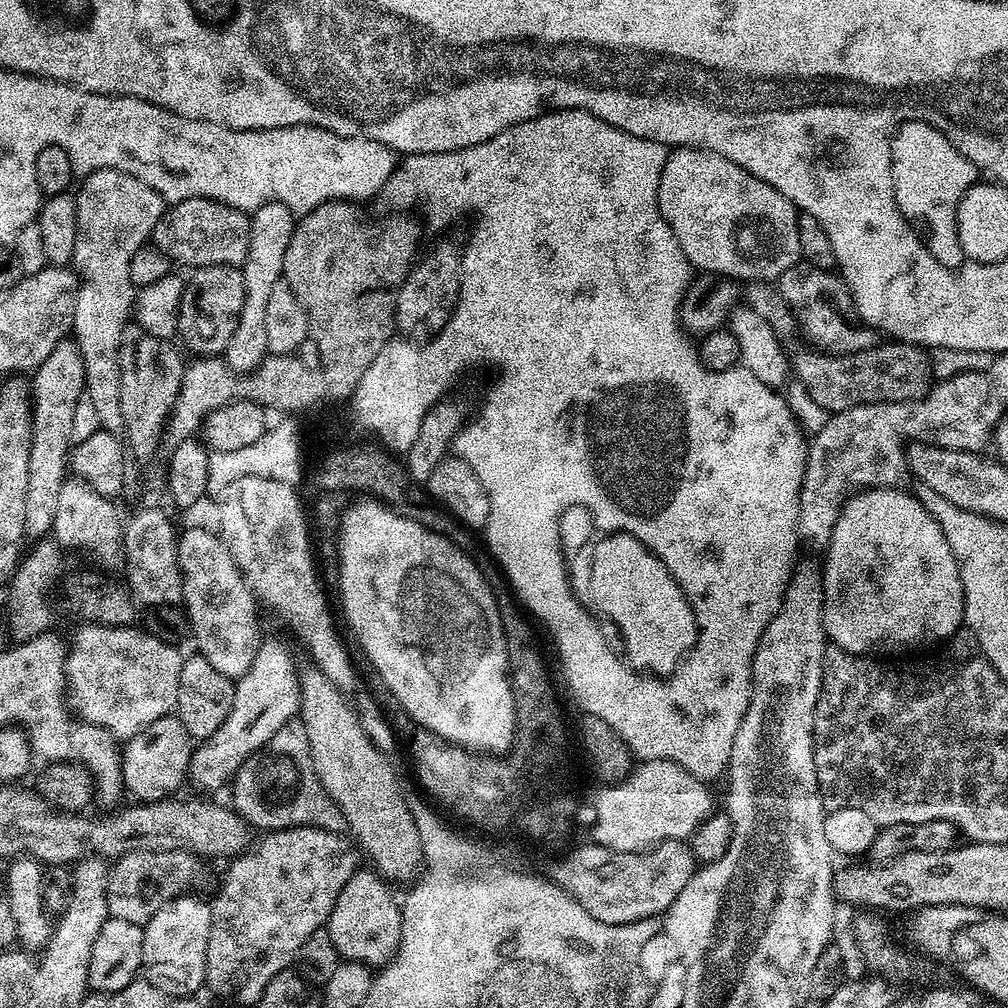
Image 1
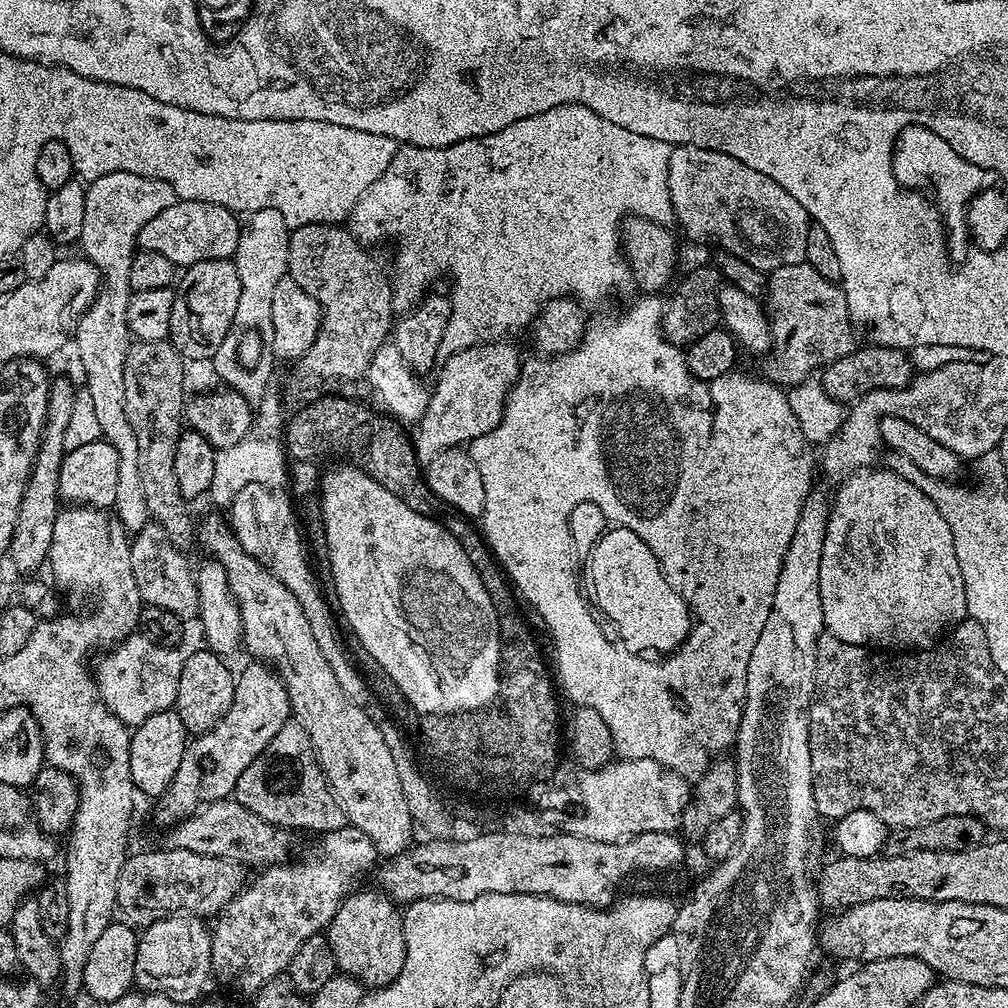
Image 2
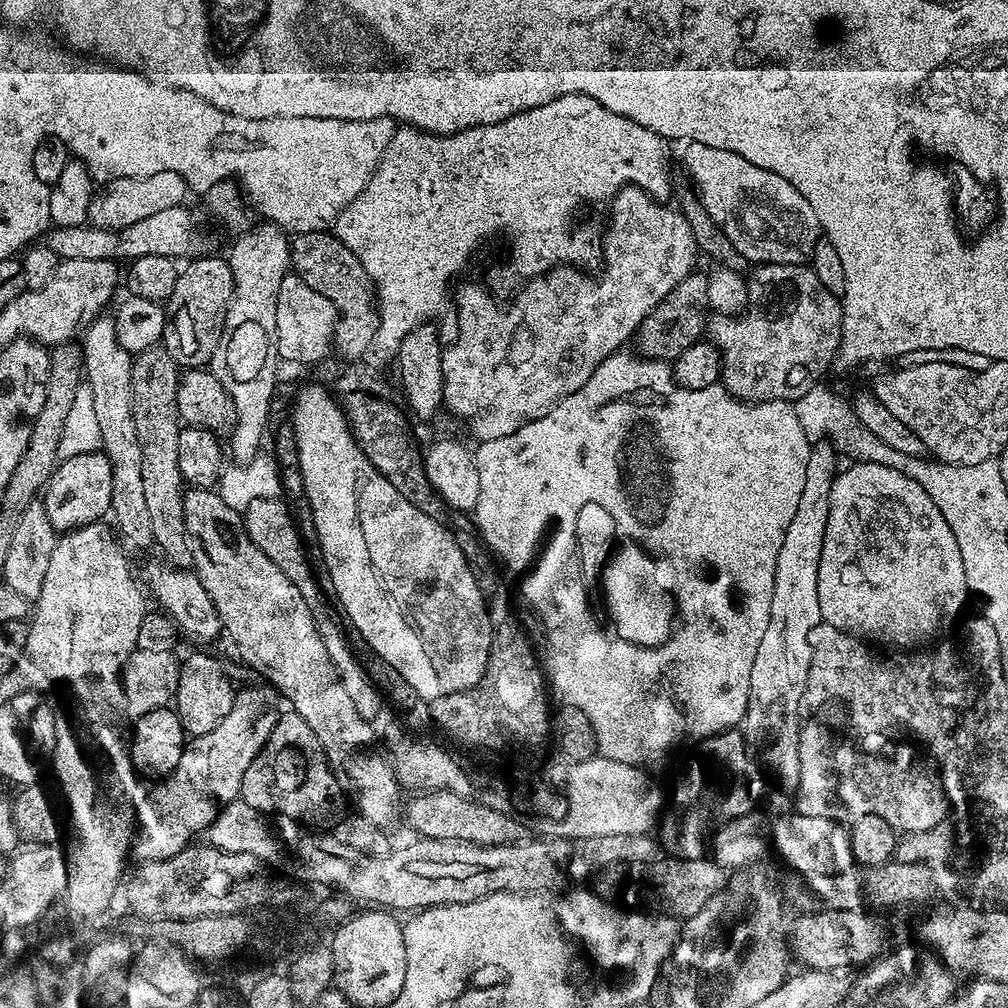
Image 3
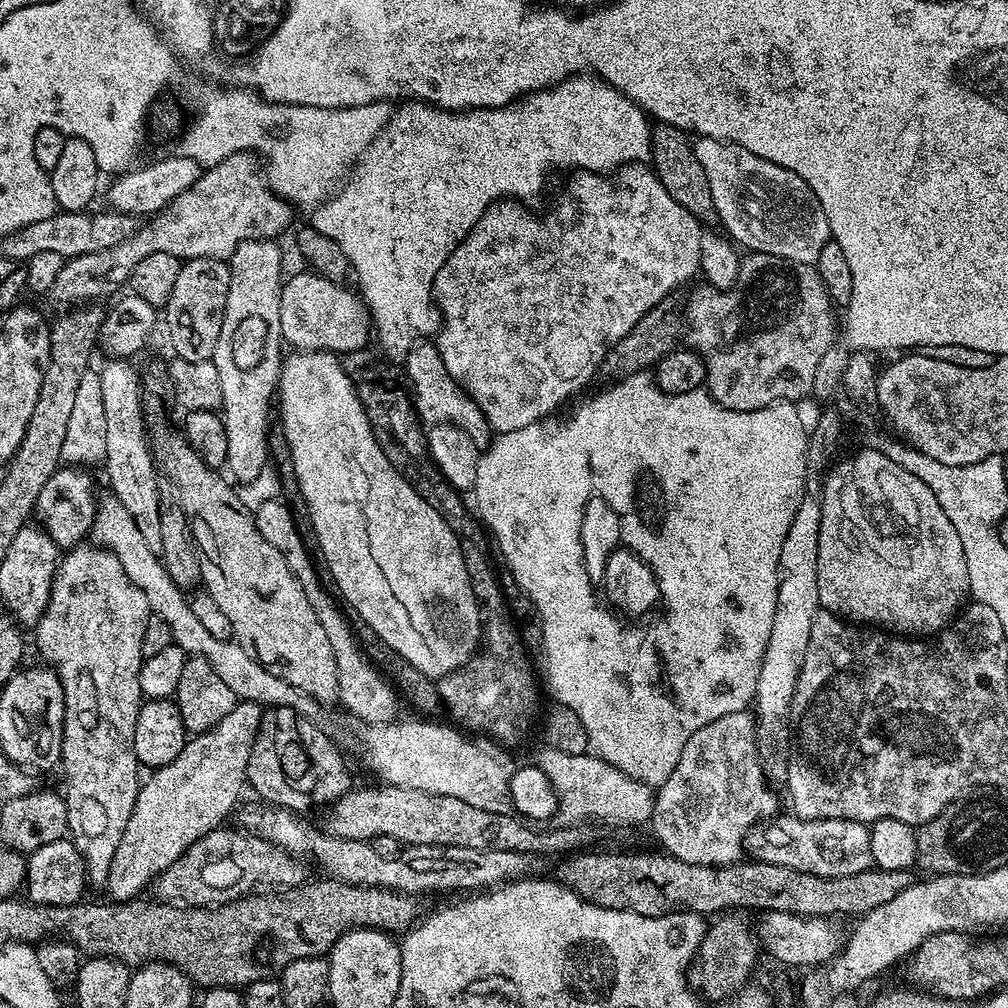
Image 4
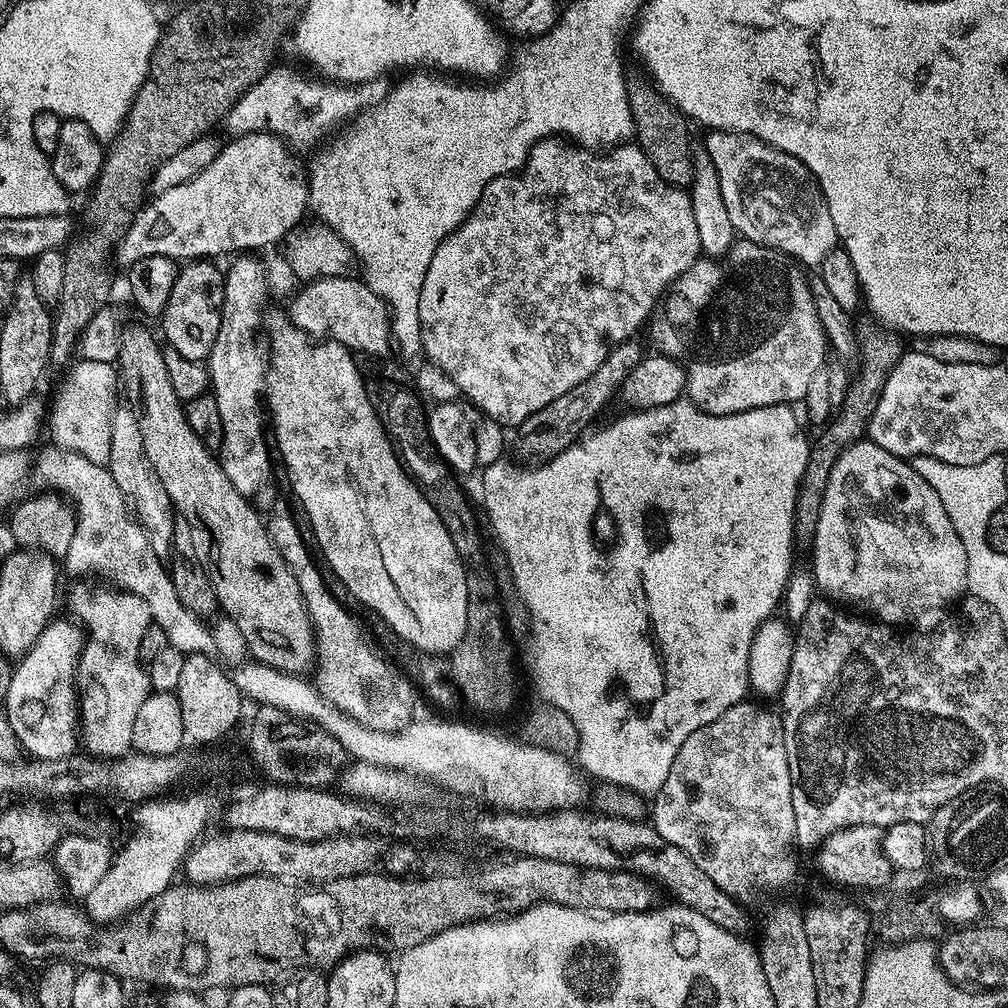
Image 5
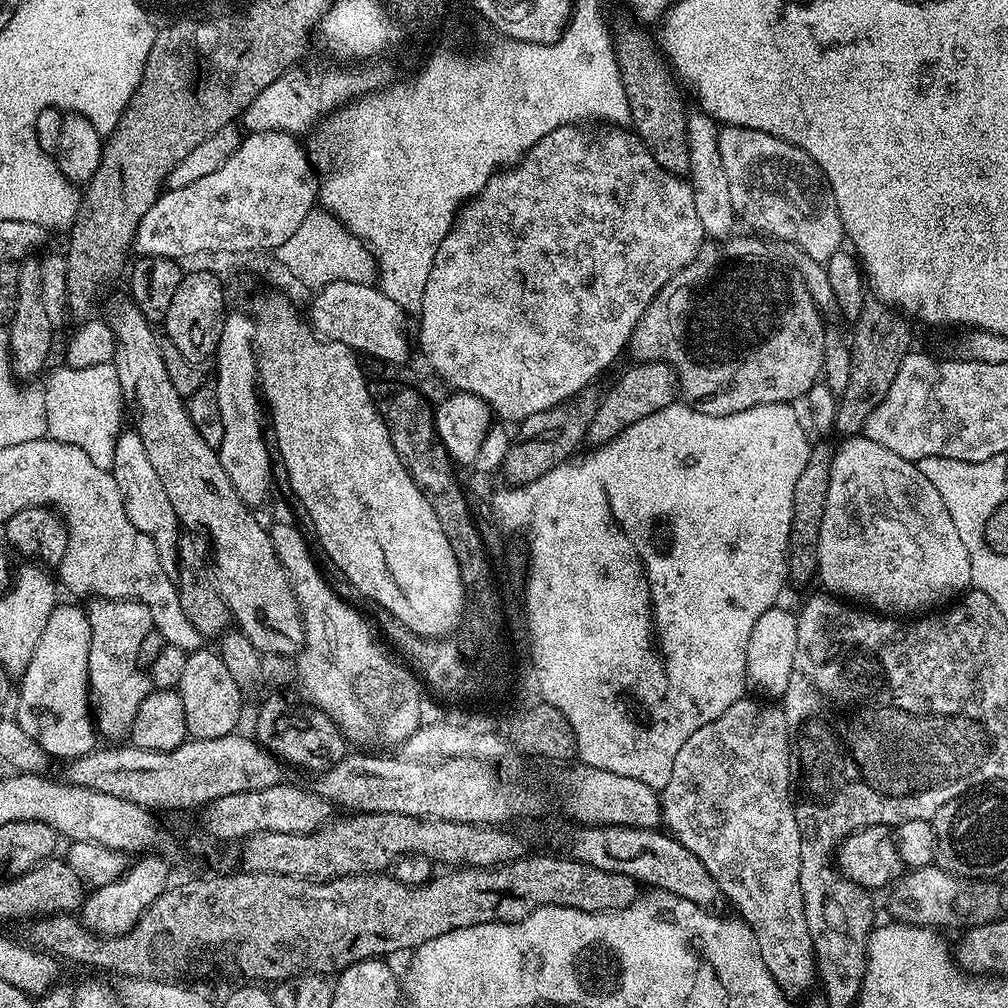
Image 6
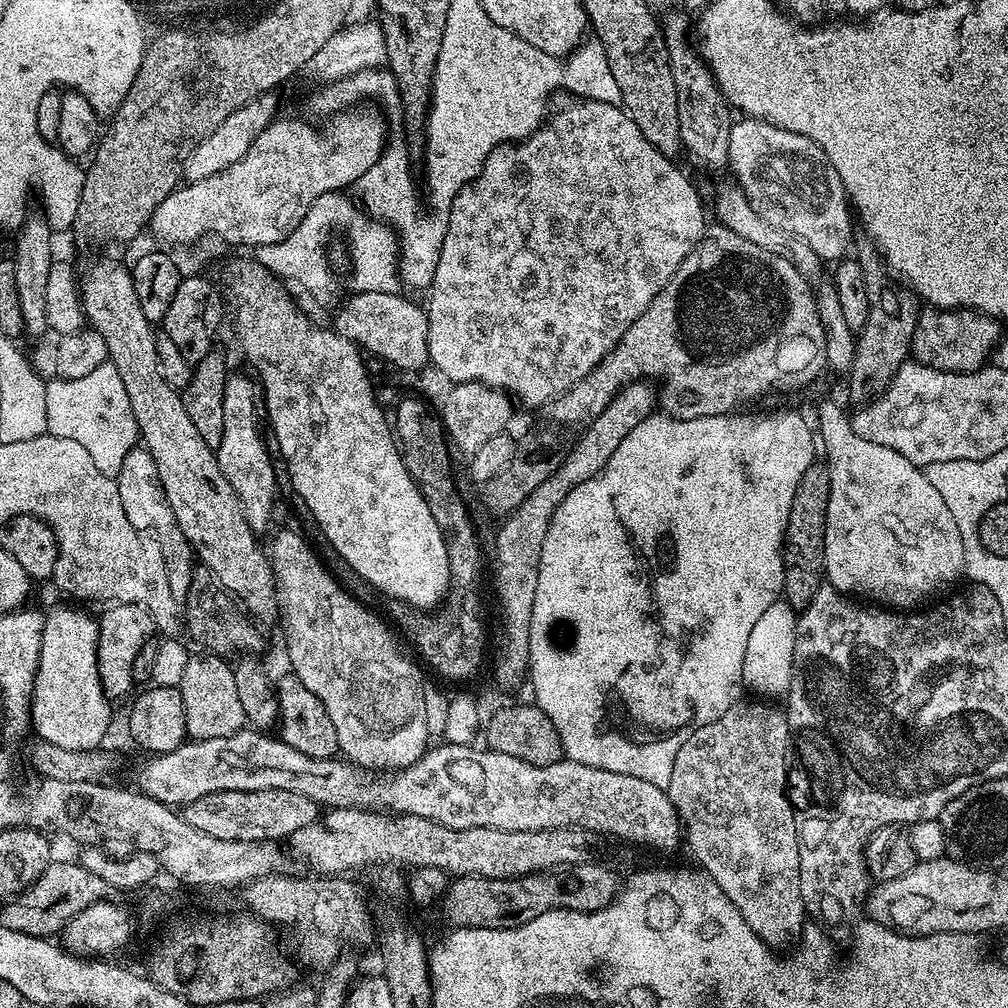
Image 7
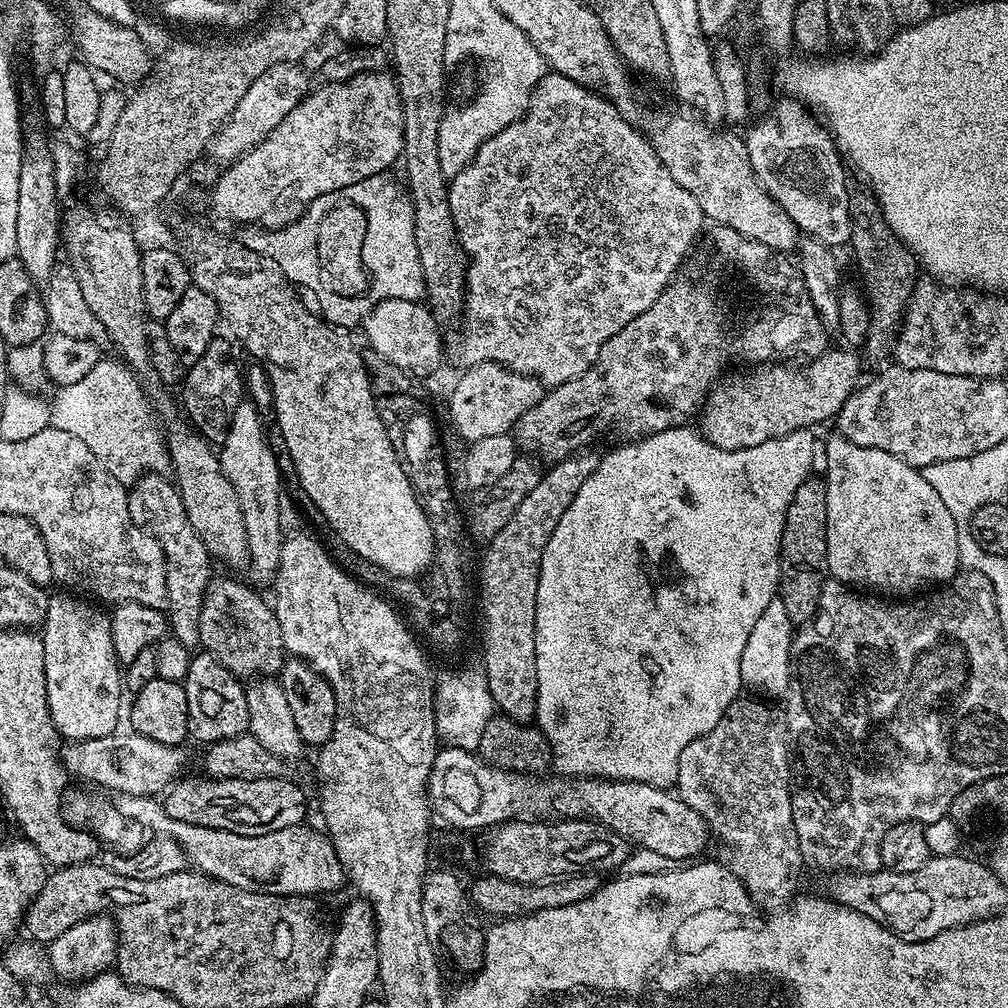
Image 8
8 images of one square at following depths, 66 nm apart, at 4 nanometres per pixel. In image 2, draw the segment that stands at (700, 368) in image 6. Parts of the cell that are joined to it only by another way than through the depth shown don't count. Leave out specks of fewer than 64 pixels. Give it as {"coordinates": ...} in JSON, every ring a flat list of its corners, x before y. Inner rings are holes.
{"coordinates":[[809,264,782,266,772,271,766,289,766,311,773,341,784,344,784,364,774,365,770,375,777,386,802,384,815,368,820,370,846,358,858,347,858,333,852,327,844,289,839,283,822,278]]}

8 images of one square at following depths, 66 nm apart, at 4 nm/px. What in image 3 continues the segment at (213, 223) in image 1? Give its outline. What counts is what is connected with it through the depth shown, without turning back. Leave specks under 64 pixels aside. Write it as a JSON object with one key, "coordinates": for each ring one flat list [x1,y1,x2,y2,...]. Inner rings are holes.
{"coordinates":[[188,206,158,210,158,214,150,214,150,218,142,218,142,222,134,222,134,226,122,229,97,228,91,223,65,228,53,227,47,233,46,243,50,250,61,260,74,258,98,258,131,262,146,254,162,254,173,258,195,258,209,251,208,236,202,225,196,221,194,213],[124,260,124,261,123,261]]}

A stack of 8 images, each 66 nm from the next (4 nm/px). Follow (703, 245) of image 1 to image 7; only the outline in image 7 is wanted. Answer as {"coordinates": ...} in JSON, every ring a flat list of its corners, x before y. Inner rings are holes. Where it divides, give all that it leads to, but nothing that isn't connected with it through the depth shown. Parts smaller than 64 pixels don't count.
{"coordinates":[[737,119,730,130,727,167,732,168,733,174,740,179,737,180,739,187,743,188,752,207,760,210,776,203,771,215,776,217,783,212,788,215,778,220,779,227,806,240,821,261,839,261,847,253,844,252,847,248,849,251,854,236,854,216,848,197,844,195,840,176,828,163,824,151,810,138,782,130,765,120],[795,184,796,196,788,192,788,188],[795,212,796,216,792,216]]}

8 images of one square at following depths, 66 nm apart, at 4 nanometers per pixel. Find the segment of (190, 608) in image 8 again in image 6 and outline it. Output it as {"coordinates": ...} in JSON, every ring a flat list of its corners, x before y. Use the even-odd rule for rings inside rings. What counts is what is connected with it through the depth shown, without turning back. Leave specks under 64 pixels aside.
{"coordinates":[[135,430,121,431,120,437,116,439,110,471,118,482,118,490,124,495,124,509,130,522,134,522,136,528,142,529,150,537,158,550,162,570,166,570,168,576,175,577,178,549,182,543,182,525,176,517,174,506,170,506,170,498,166,498,162,478,158,478,154,465,146,455,146,446,142,446,142,438]]}

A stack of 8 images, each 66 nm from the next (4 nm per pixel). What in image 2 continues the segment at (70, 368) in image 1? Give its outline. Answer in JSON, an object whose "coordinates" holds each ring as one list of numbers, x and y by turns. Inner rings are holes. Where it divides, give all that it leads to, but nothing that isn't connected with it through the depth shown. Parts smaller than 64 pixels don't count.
{"coordinates":[[68,380,51,381,48,390,48,418,44,421,44,432,40,435,40,445,32,463,32,473,28,476,28,485,22,494,22,506,18,506,18,522,14,526,14,538,10,549,12,564,24,574,36,574,45,567,50,542,54,538,54,522,60,513,62,501,58,490,58,472,62,470,64,442,66,440,66,422,74,407,77,385]]}

